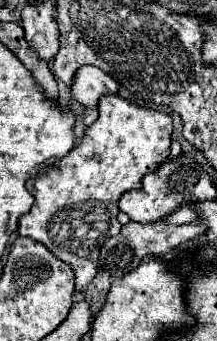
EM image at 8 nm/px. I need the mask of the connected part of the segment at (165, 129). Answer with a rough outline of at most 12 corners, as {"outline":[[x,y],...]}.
{"outline":[[119,95],[41,169],[19,235],[77,295],[121,229],[119,197],[169,157],[169,115]]}

